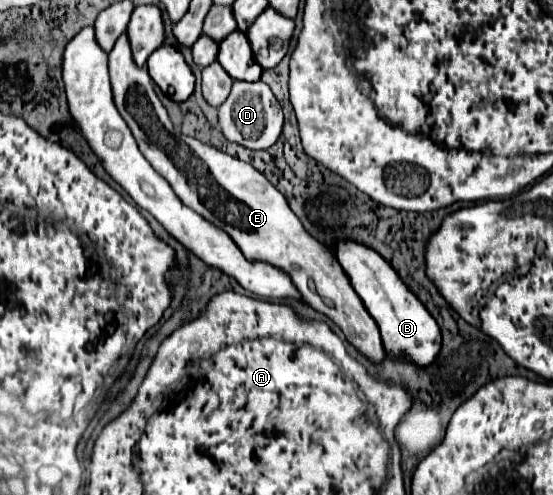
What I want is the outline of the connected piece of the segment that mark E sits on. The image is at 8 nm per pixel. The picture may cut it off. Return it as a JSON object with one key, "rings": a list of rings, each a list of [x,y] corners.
{"rings":[[[121,34],[109,52],[109,76],[115,106],[129,124],[141,154],[149,160],[157,174],[169,182],[177,198],[191,210],[197,210],[197,214],[201,214],[207,222],[229,234],[249,262],[269,262],[289,274],[305,302],[309,302],[317,312],[329,316],[343,330],[345,338],[365,356],[373,362],[381,362],[383,344],[377,324],[365,310],[359,294],[353,290],[351,280],[337,262],[335,254],[305,232],[289,208],[287,198],[259,170],[175,130],[165,106],[155,94],[147,66],[135,64],[127,34]]]}

